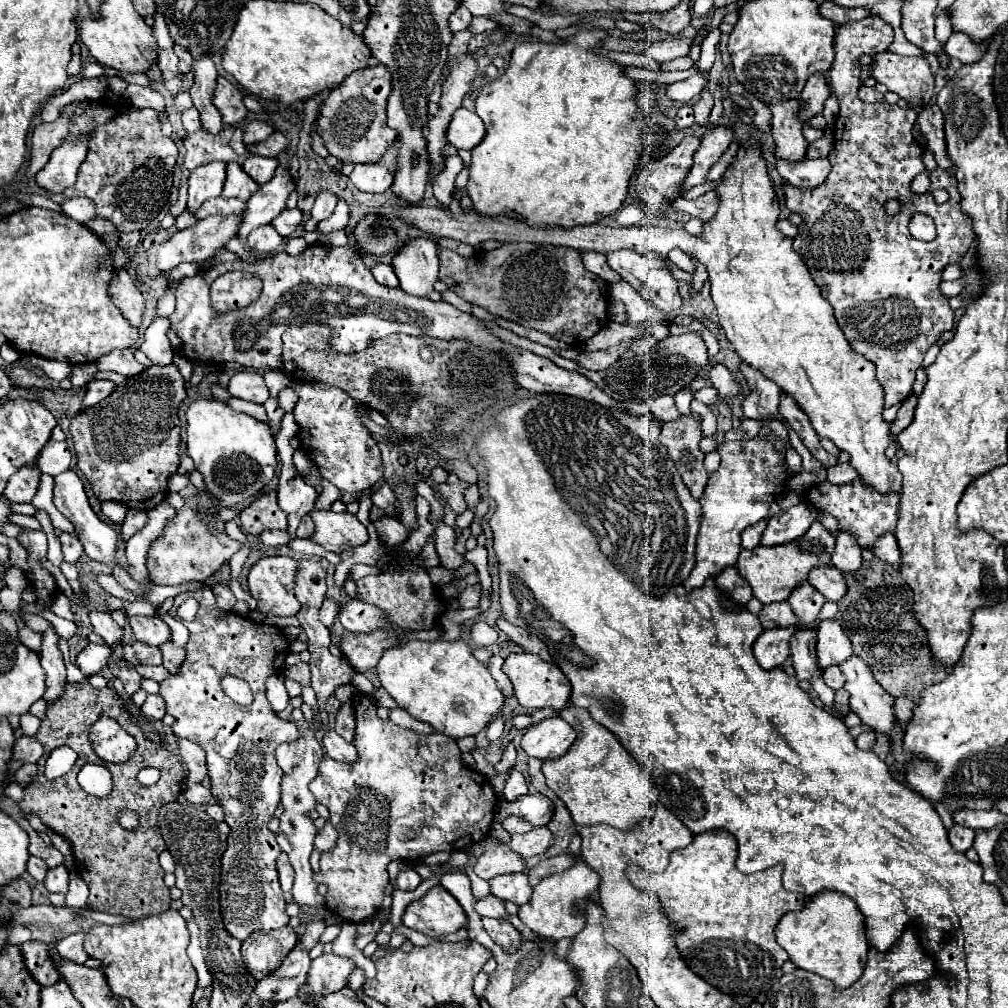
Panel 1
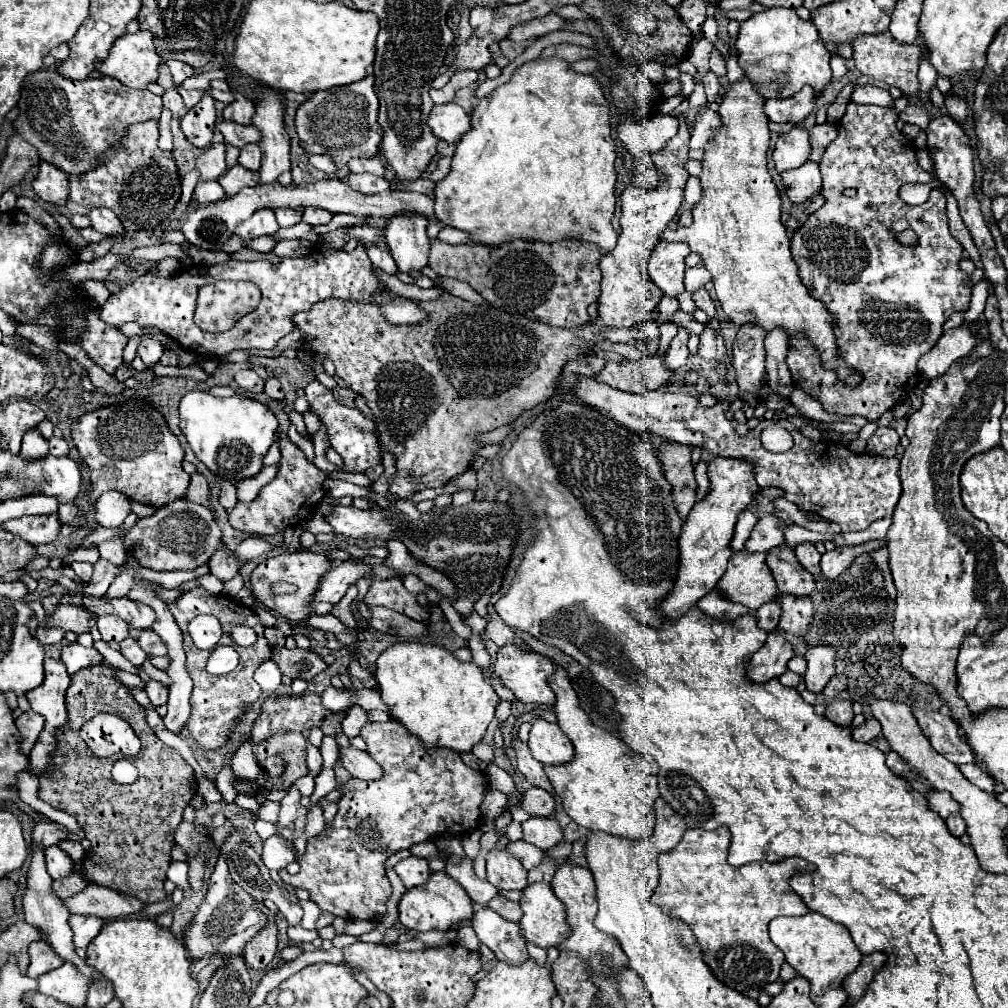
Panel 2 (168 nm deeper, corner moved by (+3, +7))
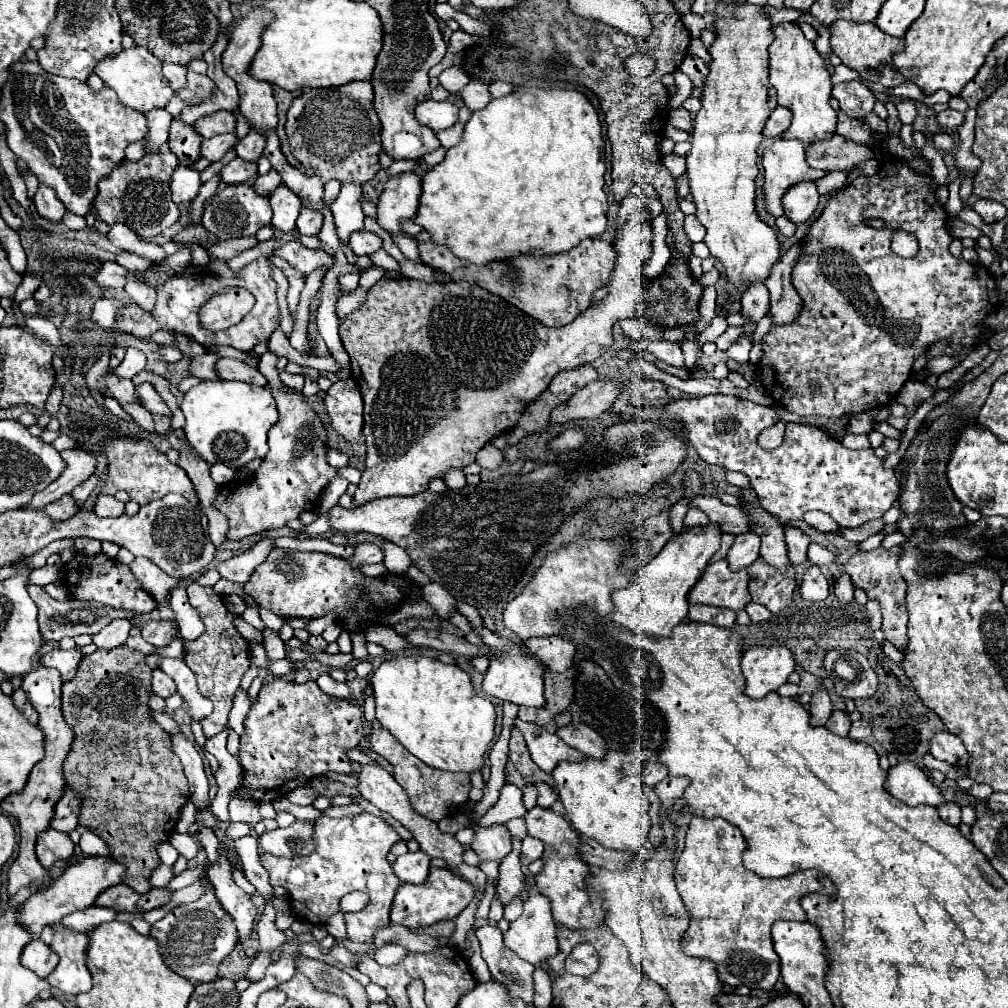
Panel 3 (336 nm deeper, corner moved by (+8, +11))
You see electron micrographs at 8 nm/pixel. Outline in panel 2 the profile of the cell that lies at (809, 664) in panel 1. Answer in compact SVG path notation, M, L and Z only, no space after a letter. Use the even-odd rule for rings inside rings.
M778 595L776 601L782 605L782 617L778 623L778 631L804 637L814 619L812 601L808 597L796 599L796 597L786 597L786 595Z

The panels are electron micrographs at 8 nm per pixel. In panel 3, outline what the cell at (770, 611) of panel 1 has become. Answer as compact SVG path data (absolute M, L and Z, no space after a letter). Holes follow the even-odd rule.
M749 603L749 605L745 607L745 611L747 611L751 623L761 623L761 621L767 621L767 619L771 617L769 609L763 607L763 605L757 605L757 603Z

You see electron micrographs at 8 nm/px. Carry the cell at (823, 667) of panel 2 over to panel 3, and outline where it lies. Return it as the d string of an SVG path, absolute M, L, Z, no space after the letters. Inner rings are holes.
M825 689L813 693L813 699L809 703L809 711L811 711L811 725L813 727L821 727L827 723L827 719L833 713L833 707L831 707L831 699Z

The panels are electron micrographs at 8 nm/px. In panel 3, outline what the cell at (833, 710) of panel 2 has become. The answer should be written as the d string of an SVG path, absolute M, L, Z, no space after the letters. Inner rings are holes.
M833 711L833 717L827 721L825 725L831 733L839 735L839 737L847 737L849 735L849 727L851 727L851 719L847 713L843 711Z

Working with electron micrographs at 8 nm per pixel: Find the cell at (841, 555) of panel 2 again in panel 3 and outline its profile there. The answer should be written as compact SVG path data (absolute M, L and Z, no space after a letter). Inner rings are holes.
M811 565L799 585L799 595L807 601L823 601L829 595L829 583L825 575L821 575L821 569Z

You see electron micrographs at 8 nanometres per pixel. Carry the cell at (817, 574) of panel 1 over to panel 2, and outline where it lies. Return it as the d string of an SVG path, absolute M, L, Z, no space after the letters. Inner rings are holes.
M800 543L794 553L804 569L808 569L812 575L820 575L820 553L812 543Z

